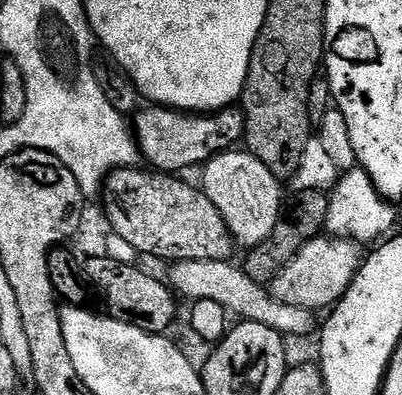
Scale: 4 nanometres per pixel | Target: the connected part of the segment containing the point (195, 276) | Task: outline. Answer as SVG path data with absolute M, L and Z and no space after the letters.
M181 261L170 264L171 272L165 275L165 279L171 290L182 298L184 295L187 301L217 301L217 305L227 310L228 316L238 317L249 323L269 325L269 329L273 329L278 335L307 335L314 329L316 312L304 307L278 303L271 294L265 293L264 284L253 281L253 277L245 274L242 266L235 264L234 267L233 264L231 261Z

